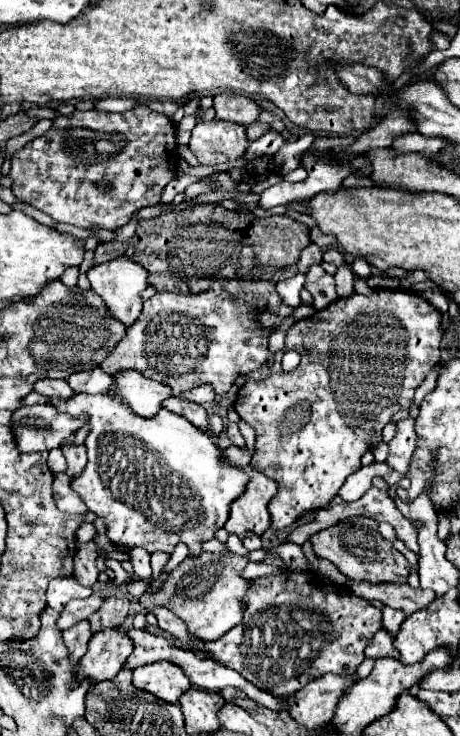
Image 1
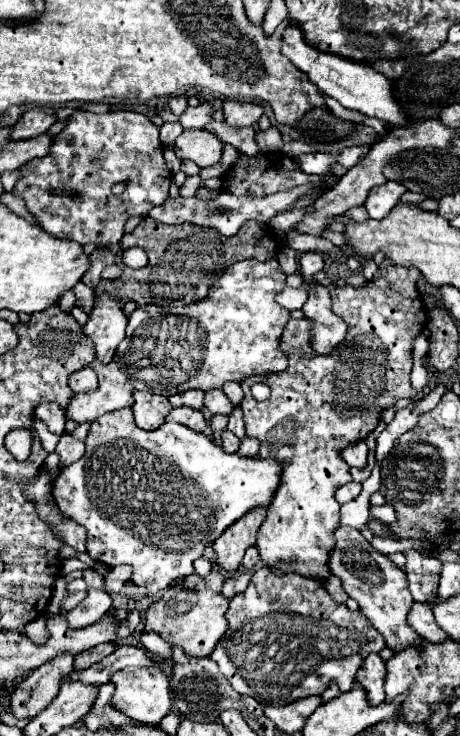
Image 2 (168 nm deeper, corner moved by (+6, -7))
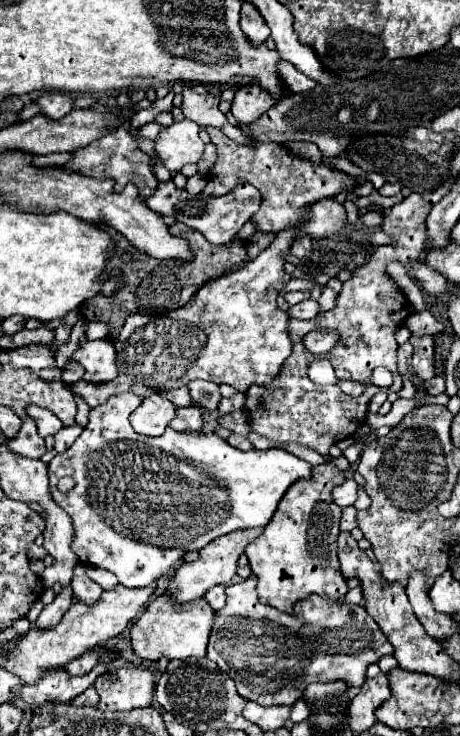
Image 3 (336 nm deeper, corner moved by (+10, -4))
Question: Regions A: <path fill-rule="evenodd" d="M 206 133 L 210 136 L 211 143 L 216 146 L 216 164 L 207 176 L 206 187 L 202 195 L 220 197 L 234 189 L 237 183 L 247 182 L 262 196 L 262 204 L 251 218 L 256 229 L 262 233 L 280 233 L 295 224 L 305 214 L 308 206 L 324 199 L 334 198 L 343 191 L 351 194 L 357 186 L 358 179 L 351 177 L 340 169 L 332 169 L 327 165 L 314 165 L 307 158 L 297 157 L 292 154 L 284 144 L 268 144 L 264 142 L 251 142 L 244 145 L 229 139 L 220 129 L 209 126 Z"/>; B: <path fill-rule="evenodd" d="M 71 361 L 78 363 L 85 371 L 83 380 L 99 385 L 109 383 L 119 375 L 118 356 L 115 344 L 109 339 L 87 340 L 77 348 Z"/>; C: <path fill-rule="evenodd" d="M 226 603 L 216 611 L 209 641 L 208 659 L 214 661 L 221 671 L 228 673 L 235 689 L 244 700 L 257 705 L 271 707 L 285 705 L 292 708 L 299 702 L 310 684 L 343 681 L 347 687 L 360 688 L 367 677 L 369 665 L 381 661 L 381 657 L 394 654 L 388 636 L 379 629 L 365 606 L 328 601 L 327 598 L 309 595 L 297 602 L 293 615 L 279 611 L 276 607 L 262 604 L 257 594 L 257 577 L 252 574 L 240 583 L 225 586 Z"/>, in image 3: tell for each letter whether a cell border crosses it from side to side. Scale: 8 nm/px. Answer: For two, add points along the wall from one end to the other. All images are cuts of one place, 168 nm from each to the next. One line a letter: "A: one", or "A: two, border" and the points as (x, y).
A: one
B: one
C: one

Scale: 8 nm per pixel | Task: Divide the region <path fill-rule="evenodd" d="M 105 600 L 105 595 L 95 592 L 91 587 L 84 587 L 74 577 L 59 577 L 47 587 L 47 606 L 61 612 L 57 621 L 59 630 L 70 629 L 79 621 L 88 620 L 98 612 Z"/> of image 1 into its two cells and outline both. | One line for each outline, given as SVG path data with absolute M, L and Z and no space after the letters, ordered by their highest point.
M59 577L47 587L47 606L61 612L73 599L87 599L93 593L91 587L84 587L74 577Z
M95 592L91 593L87 599L73 599L69 601L61 611L57 621L59 630L70 629L73 625L77 625L79 621L88 620L90 615L98 612L105 600L105 595Z

